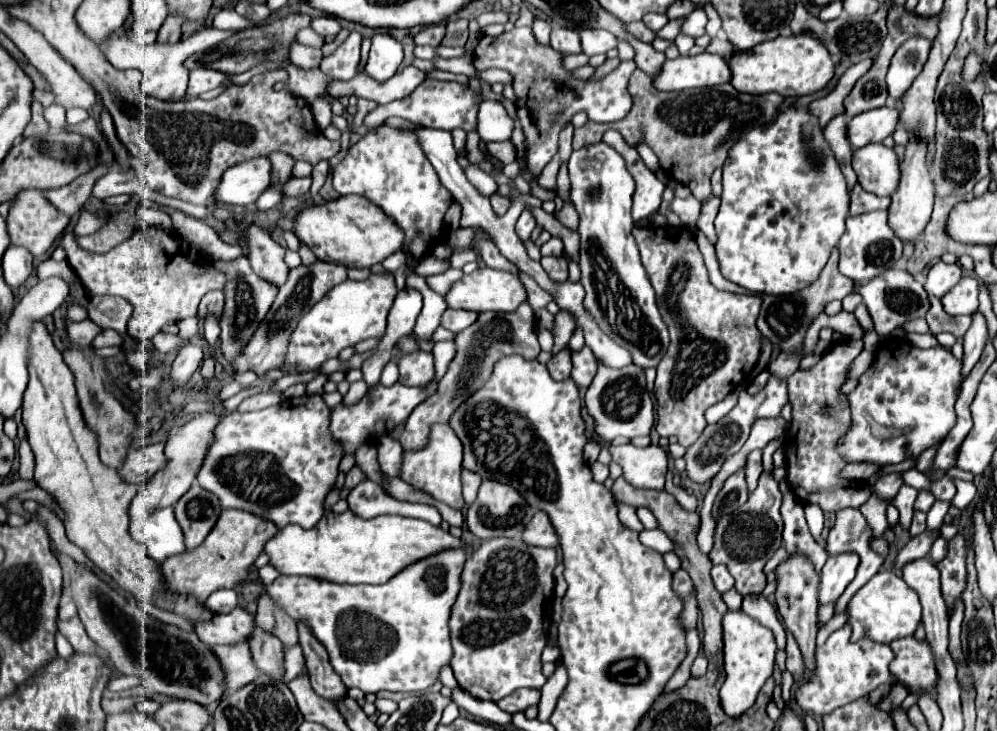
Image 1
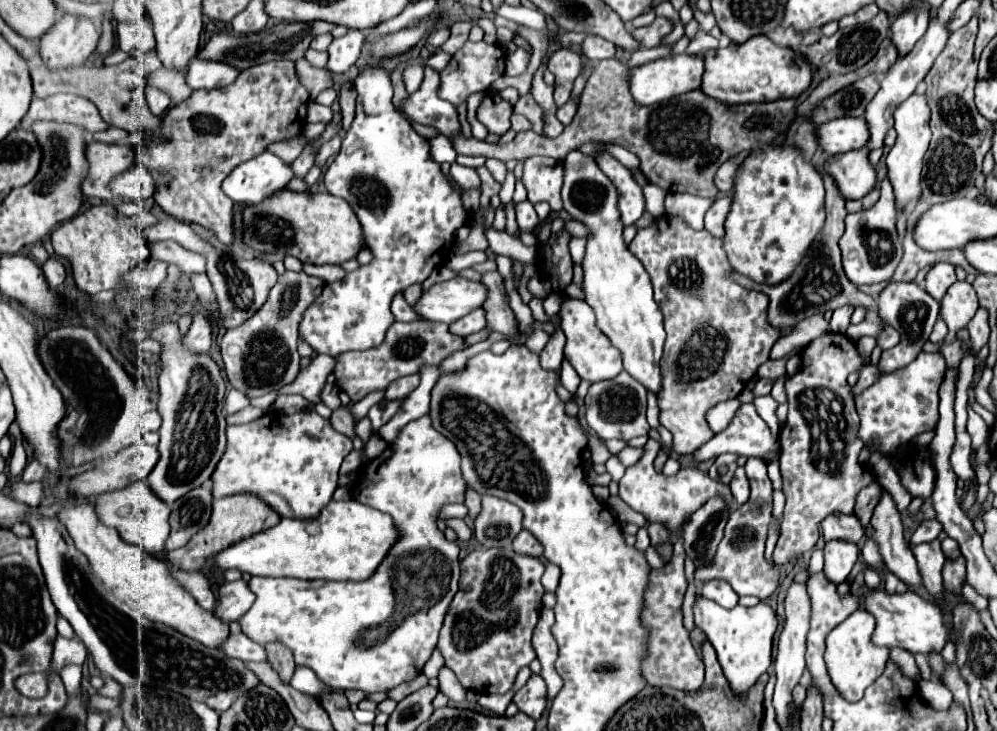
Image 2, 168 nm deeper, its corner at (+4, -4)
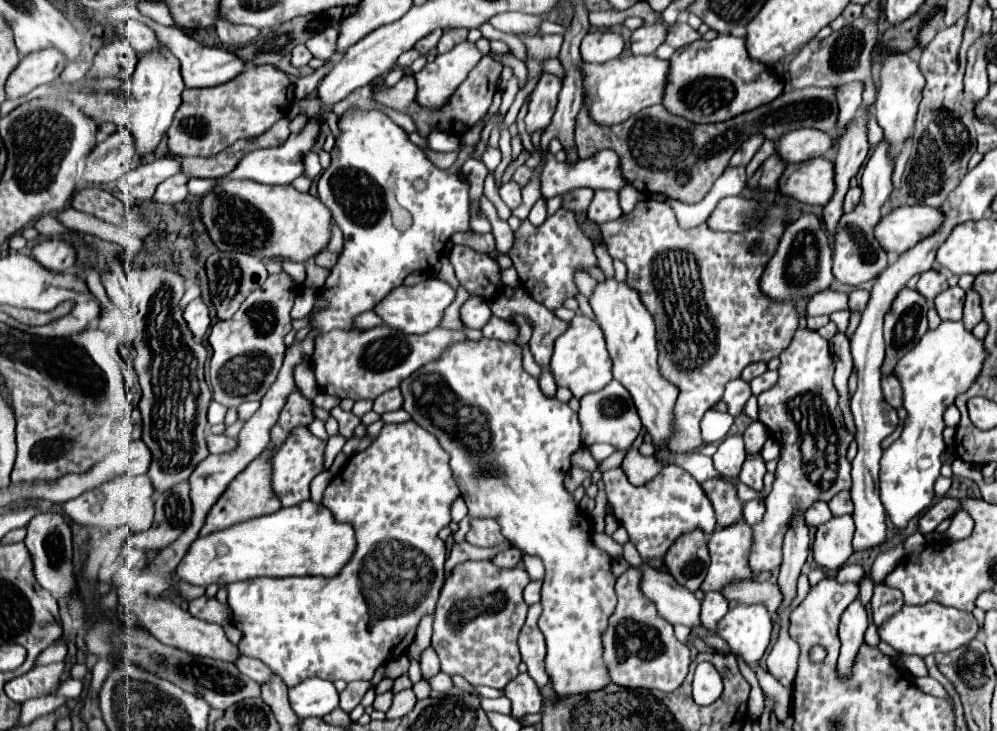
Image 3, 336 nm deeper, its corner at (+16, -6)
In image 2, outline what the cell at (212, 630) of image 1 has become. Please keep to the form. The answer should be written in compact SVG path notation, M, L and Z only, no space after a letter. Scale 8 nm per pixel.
M230 633L218 649L222 653L226 653L228 657L236 657L242 661L264 661L266 659L264 647L258 645L256 641L252 641L244 633Z

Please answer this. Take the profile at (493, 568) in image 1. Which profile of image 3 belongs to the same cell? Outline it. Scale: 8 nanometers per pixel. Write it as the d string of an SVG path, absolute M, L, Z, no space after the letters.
M468 561L452 571L452 579L448 579L440 591L432 635L432 647L440 657L444 673L458 673L472 685L488 685L494 689L504 689L508 681L518 675L520 651L516 639L520 635L529 608L522 599L522 591L528 583L530 577L524 569L514 567L508 571L500 571L492 561Z

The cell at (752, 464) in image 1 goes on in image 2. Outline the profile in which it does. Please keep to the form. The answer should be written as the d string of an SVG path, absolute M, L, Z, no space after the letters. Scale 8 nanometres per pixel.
M743 466L736 469L734 479L732 479L732 483L730 483L730 489L732 489L732 495L734 495L734 499L736 499L738 505L742 505L742 503L748 501L750 481L748 481L748 477L746 477L746 471Z

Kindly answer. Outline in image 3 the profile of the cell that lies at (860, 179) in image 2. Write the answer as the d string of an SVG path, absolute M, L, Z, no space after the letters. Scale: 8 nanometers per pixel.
M816 157L810 161L786 165L778 189L784 197L792 197L806 205L824 207L834 191L832 161L826 157Z

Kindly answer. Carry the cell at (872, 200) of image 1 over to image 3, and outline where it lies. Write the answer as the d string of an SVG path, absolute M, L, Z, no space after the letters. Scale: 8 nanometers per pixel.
M858 185L848 189L848 193L846 193L846 199L844 199L844 213L852 211L852 209L854 209L854 207L860 203L860 195L862 195L862 191L860 191L860 187L858 187Z

